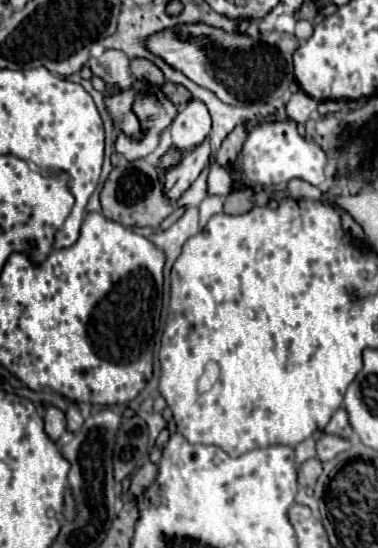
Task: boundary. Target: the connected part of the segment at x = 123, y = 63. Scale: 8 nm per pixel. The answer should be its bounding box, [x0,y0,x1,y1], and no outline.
[88,49,136,89]

